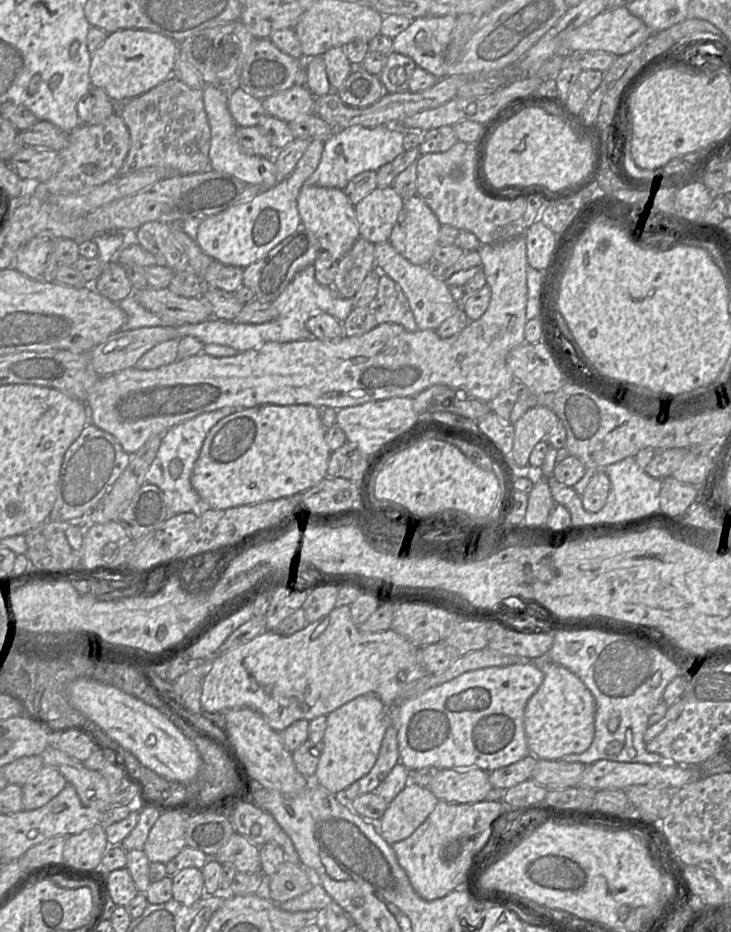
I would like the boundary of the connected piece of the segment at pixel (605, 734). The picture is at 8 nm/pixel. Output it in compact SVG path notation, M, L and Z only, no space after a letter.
M597 705L597 718L594 721L594 738L590 745L590 747L580 754L569 754L563 756L560 760L569 763L582 763L585 766L590 766L599 760L609 760L613 762L623 762L623 761L631 761L631 757L639 757L637 756L636 750L633 748L633 740L632 740L632 749L626 749L625 740L626 740L626 732L627 729L622 726L618 733L612 733L607 729L607 719L605 724L603 724L603 732L600 731L600 735L598 734L597 722L600 716L601 706Z

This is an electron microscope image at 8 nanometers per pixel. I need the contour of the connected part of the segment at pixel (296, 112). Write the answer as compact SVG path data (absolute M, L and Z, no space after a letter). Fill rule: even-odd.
M306 86L291 88L262 100L267 115L287 123L314 113L315 96Z

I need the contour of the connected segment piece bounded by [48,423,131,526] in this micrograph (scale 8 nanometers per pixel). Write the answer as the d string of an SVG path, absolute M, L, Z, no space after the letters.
M89 423L64 455L57 485L57 497L48 520L56 522L80 522L85 526L86 518L95 511L98 503L127 468L130 459L131 455L124 451L114 436Z

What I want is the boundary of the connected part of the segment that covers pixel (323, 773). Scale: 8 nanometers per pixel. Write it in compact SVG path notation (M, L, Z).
M374 694L359 696L329 713L314 782L342 797L347 787L368 774L374 766L390 724L391 706L385 705Z

